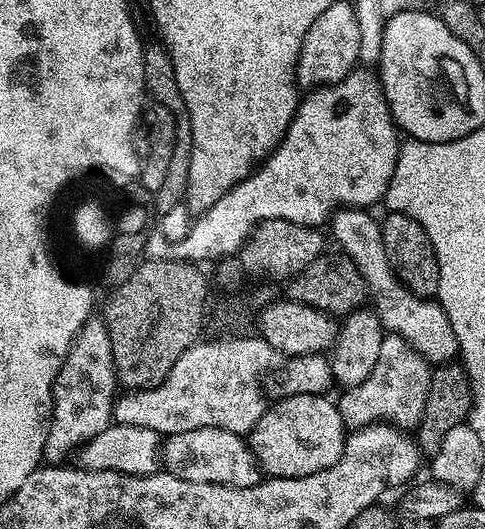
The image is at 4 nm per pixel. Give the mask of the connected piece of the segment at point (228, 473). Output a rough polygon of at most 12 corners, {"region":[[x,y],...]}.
{"region":[[194,428],[161,443],[177,478],[248,488],[264,478],[247,439]]}

